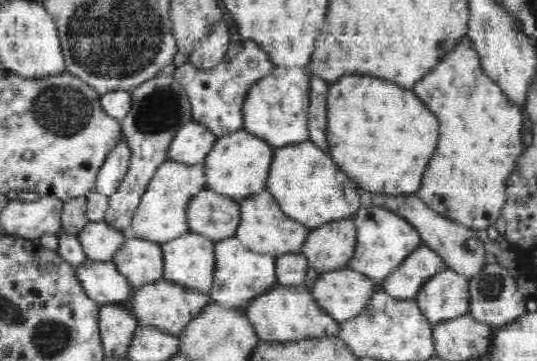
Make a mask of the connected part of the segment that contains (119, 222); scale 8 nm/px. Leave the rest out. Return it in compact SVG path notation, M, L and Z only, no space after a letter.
M157 75L149 81L130 90L130 110L120 120L122 135L126 138L130 149L129 169L125 174L120 188L109 196L107 213L104 221L117 228L129 232L133 213L135 213L141 196L152 180L156 169L167 160L167 153L171 149L177 130L192 120L192 109L183 88L172 75Z

